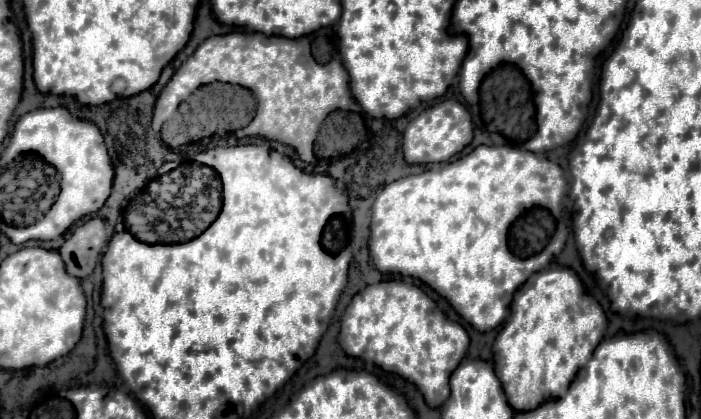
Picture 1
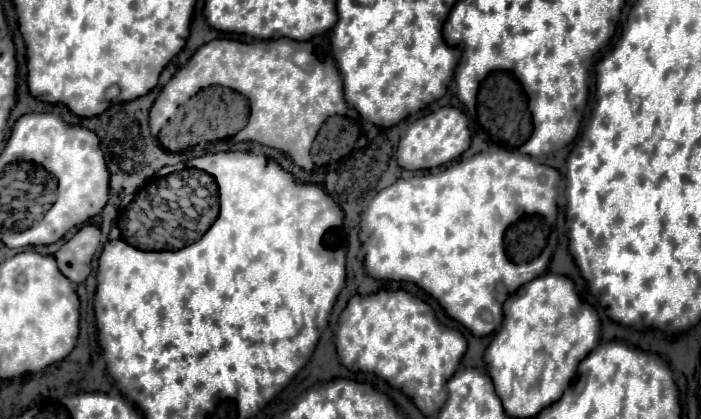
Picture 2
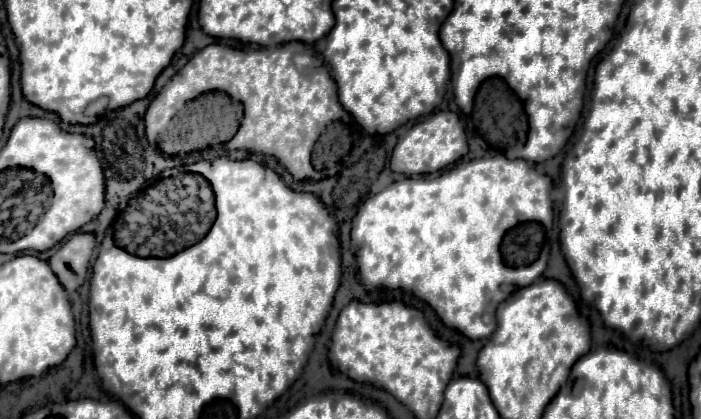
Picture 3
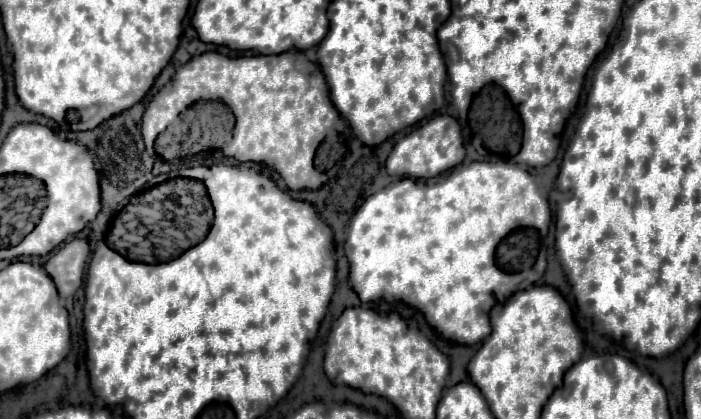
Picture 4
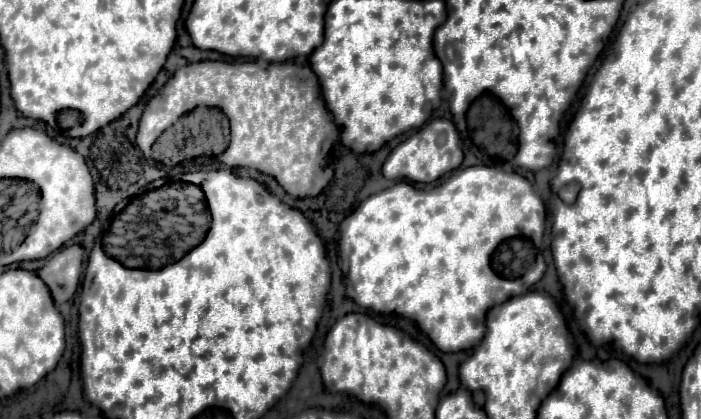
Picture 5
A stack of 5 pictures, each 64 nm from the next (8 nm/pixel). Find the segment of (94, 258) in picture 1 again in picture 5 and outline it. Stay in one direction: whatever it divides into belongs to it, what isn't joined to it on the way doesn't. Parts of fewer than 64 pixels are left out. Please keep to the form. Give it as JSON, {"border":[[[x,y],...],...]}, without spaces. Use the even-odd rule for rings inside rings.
{"border":[[[70,244],[54,252],[46,266],[38,272],[42,280],[48,284],[56,304],[68,302],[78,290],[82,276],[82,260],[84,248],[80,244]]]}

